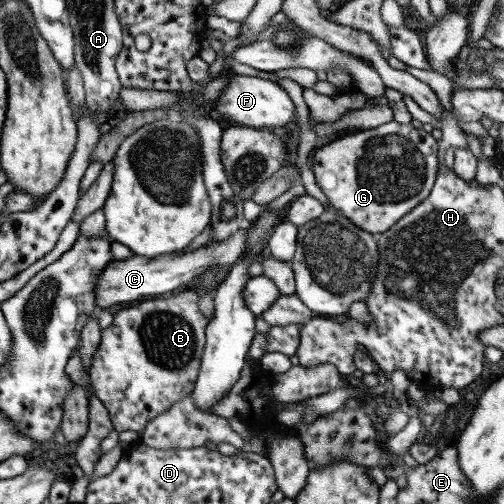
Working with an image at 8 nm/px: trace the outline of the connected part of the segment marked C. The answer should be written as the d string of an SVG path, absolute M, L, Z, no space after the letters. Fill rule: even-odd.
M246 223L241 226L236 230L236 234L224 242L208 242L188 253L172 253L171 256L166 254L152 258L145 255L133 255L128 259L110 261L107 264L107 269L104 269L103 274L97 278L96 304L104 309L123 302L144 301L156 296L171 295L185 289L194 279L210 268L224 266L230 268L238 261L240 255L246 254L246 233L248 233L250 225L252 224Z

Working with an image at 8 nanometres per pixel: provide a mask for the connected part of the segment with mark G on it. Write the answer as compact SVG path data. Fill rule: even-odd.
M393 120L354 135L334 138L326 146L318 149L310 165L316 176L316 183L328 197L329 206L339 211L362 230L382 233L407 216L432 191L437 180L439 144L432 134L411 124L400 124Z

